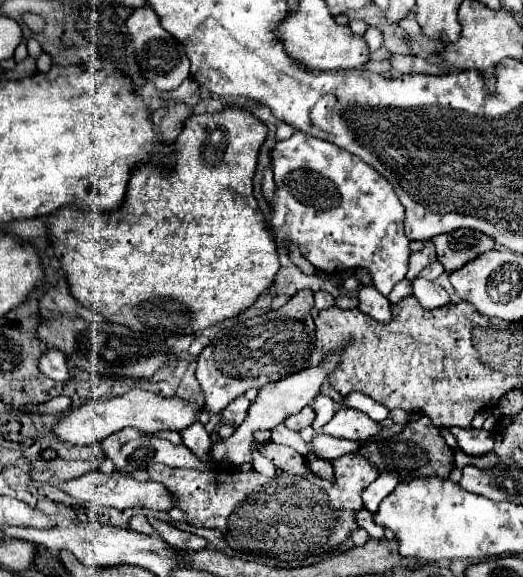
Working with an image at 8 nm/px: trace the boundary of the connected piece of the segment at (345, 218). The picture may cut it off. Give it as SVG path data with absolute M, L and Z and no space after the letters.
M295 131L289 139L277 141L271 151L271 165L275 163L275 195L271 203L271 227L277 241L293 243L301 255L323 273L342 273L345 269L367 269L377 291L389 295L391 289L405 279L409 265L409 241L403 233L403 205L399 203L391 183L375 169L367 167L347 151Z

